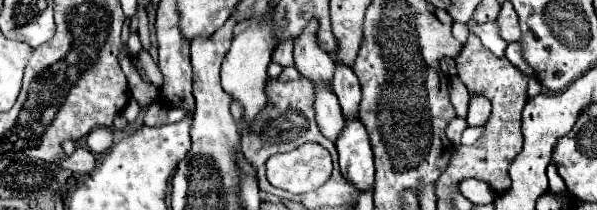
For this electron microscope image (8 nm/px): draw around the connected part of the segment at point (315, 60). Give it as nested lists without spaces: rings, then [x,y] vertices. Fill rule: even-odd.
[[[312,19],[294,41],[294,65],[310,81],[330,81],[334,75],[334,59],[320,47],[318,19]]]

